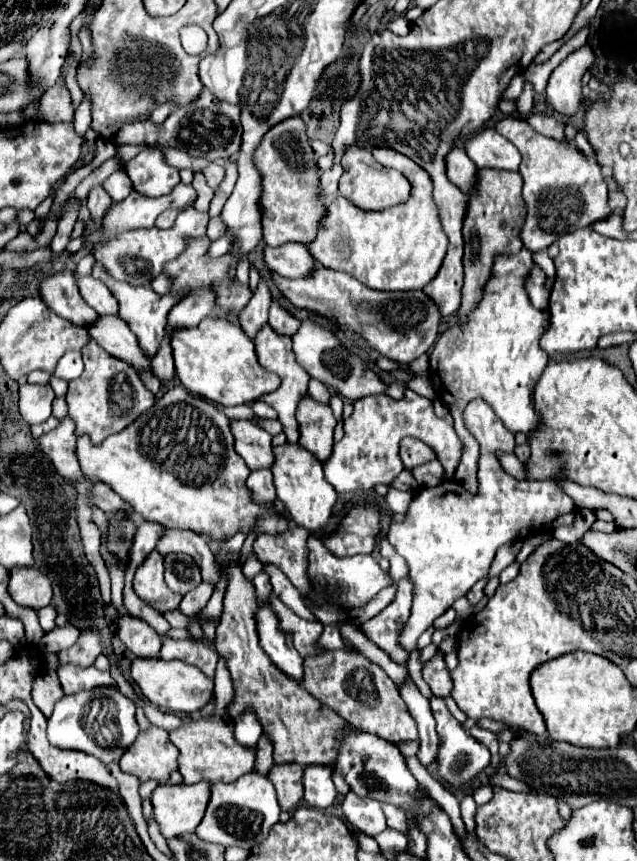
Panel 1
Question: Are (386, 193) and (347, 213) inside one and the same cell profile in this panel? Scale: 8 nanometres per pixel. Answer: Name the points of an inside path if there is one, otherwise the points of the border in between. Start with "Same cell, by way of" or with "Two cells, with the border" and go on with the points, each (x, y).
Two cells, with the border (339, 196), (347, 197), (348, 201), (351, 201), (356, 207), (366, 211), (383, 211), (384, 209), (403, 204)

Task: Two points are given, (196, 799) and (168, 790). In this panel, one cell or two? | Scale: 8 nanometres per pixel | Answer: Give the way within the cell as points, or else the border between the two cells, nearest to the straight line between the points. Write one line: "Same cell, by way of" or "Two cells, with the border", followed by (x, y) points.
Same cell, by way of (182, 796)

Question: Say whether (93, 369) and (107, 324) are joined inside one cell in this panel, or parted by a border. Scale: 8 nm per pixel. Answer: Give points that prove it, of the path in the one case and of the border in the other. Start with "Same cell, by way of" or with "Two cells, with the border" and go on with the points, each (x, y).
Two cells, with the border (91, 338), (110, 355), (126, 361), (126, 363), (129, 363), (134, 369), (138, 370)

